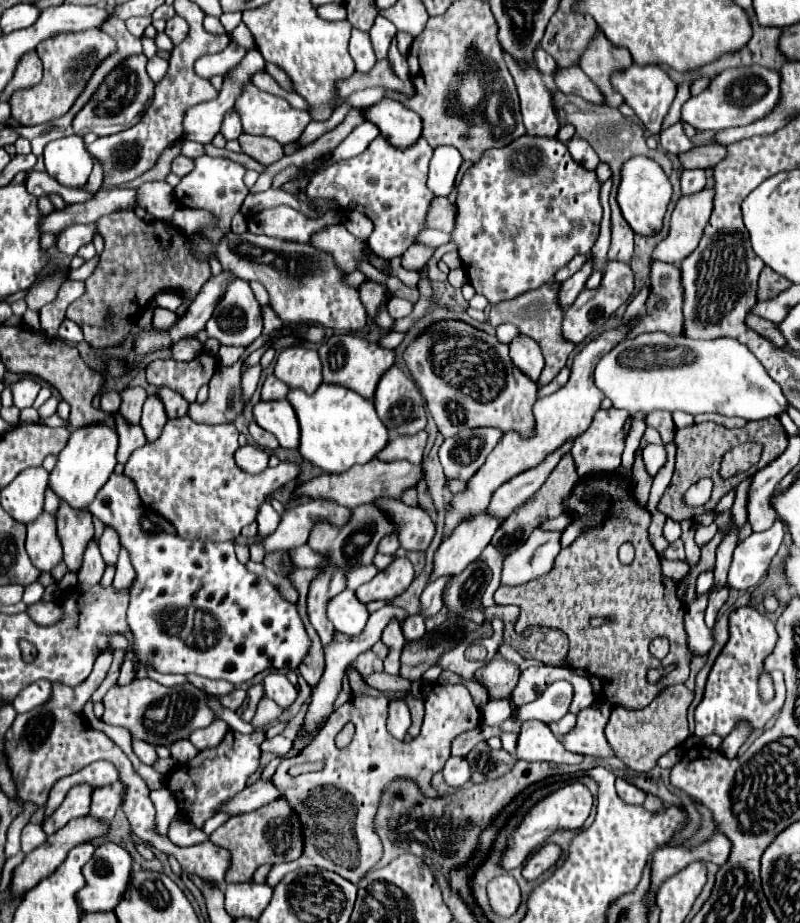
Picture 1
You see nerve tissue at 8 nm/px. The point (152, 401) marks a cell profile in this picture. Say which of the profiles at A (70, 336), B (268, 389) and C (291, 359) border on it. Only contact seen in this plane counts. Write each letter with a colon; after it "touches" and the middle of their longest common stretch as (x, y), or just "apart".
A: apart
B: apart
C: apart

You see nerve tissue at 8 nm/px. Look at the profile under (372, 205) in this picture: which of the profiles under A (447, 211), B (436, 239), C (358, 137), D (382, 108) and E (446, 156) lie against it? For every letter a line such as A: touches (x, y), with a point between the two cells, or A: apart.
A: touches (426, 211)
B: touches (416, 235)
C: touches (360, 153)
D: touches (395, 146)
E: touches (427, 174)

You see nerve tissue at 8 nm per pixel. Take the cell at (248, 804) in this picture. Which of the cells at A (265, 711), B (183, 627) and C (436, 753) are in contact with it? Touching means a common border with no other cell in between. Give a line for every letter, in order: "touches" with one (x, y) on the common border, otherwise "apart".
A: apart
B: apart
C: touches (276, 788)

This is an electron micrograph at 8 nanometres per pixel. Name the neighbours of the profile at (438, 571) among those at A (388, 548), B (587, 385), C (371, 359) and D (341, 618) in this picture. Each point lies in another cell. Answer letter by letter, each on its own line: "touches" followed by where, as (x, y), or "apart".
A: apart
B: touches (463, 522)
C: apart
D: apart

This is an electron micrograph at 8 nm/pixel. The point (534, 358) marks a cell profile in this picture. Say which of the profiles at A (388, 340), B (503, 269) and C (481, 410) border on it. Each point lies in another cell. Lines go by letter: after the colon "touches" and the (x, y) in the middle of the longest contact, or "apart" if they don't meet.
A: apart
B: apart
C: touches (518, 367)

